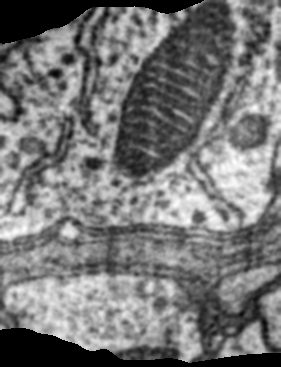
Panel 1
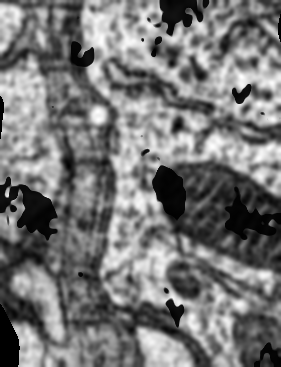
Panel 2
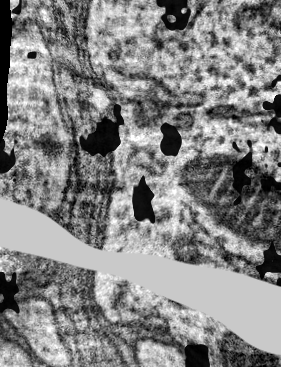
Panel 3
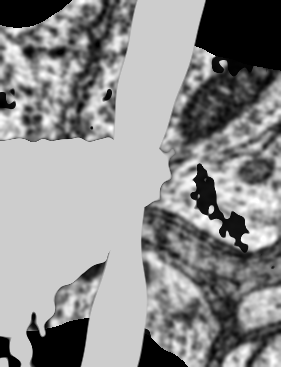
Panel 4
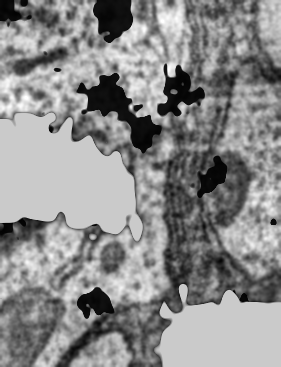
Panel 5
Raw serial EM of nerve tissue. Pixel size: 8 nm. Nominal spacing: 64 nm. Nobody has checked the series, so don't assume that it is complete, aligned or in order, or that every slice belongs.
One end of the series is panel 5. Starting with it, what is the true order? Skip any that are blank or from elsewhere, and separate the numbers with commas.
5, 4, 3, 2, 1

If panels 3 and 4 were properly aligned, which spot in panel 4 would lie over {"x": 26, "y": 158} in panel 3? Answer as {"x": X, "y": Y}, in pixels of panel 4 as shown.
{"x": 86, "y": 288}

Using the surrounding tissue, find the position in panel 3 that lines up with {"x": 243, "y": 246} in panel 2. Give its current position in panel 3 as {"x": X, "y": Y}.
{"x": 248, "y": 230}

